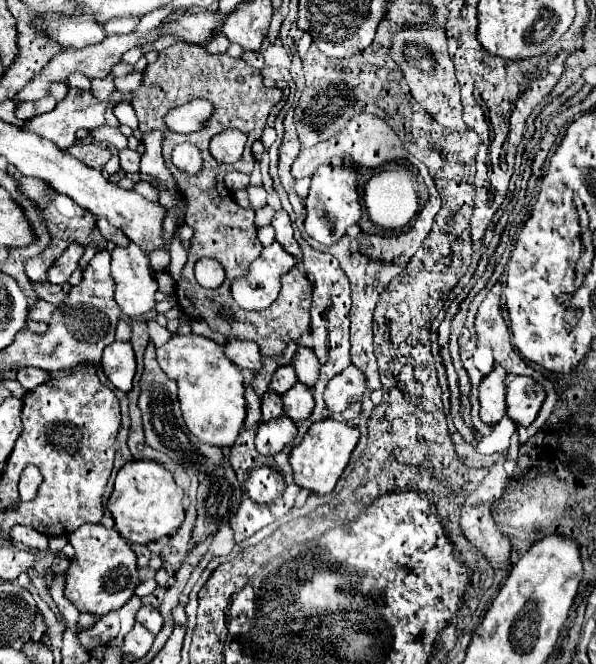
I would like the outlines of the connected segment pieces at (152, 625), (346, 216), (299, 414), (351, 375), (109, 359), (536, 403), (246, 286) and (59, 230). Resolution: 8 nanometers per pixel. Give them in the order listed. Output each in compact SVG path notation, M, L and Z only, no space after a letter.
M141 606L139 612L135 614L135 620L137 620L141 626L145 626L153 636L159 634L161 628L163 628L163 618L161 618L159 610L153 608L153 606Z
M319 166L313 176L311 176L311 188L309 188L309 196L305 198L305 232L329 246L335 244L337 240L341 240L347 232L349 226L357 224L363 210L361 210L361 202L359 202L359 194L357 194L357 174L355 168L347 168L347 166Z
M297 382L291 390L287 390L283 396L283 410L293 422L301 422L311 416L313 412L313 394L311 388Z
M349 366L329 382L323 398L331 414L341 414L349 404L361 400L365 388L367 384L361 370L357 370L355 366Z
M113 342L103 350L103 372L109 382L123 392L131 390L131 382L135 376L135 354L129 342Z
M509 376L505 392L507 416L517 426L529 426L545 400L545 390L527 376Z
M279 242L263 248L261 256L251 262L245 278L237 278L231 286L233 300L245 310L267 308L277 300L281 276L295 266L295 258L283 250Z
M21 178L19 180L19 192L31 200L35 204L35 208L39 210L39 216L45 220L47 224L47 232L51 234L51 242L49 246L35 258L29 258L25 260L25 274L29 276L31 282L45 282L47 280L47 270L49 266L65 252L65 249L69 244L77 242L77 244L83 244L85 248L89 244L93 244L91 240L91 232L95 228L95 216L89 214L87 210L83 210L81 206L77 206L69 196L63 196L63 194L57 194L47 182L41 182L39 178Z

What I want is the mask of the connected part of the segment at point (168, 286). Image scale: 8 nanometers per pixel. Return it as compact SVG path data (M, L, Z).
M165 270L155 272L155 276L157 276L157 282L159 282L159 290L161 290L161 292L165 292L165 294L171 294L171 292L173 292L173 286L175 286L173 278L171 278Z

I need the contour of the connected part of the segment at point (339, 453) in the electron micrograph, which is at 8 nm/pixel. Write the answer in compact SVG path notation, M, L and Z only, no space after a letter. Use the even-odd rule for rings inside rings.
M325 418L325 420L311 424L311 428L303 436L301 444L293 446L291 456L289 456L293 480L297 482L297 486L305 488L313 494L319 494L319 496L329 494L335 488L339 476L343 474L357 440L359 440L359 430L353 426L347 426L345 422Z

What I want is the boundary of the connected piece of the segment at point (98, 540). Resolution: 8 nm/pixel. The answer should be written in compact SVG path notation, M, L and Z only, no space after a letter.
M81 526L75 530L75 534L69 534L69 544L75 548L75 558L65 574L67 600L71 600L79 610L95 616L121 608L133 596L139 584L137 558L131 544L127 544L117 530L107 530L105 526Z

